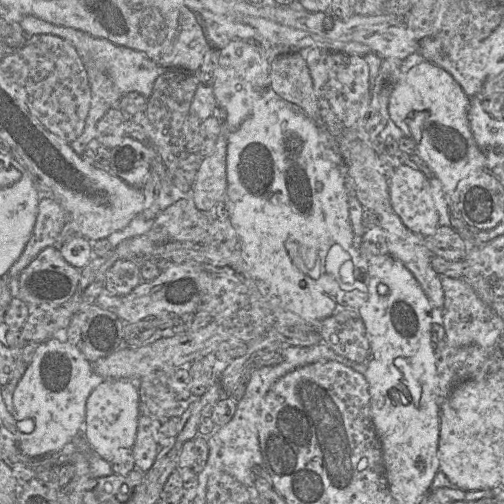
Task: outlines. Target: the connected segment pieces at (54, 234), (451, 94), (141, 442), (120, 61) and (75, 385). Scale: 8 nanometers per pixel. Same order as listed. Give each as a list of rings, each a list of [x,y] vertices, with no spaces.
[[[42,196],[38,203],[35,225],[20,257],[5,277],[18,277],[20,272],[46,247],[57,245],[58,235],[67,221],[63,207],[52,197]]]
[[[423,61],[402,75],[392,91],[388,112],[391,120],[404,135],[413,141],[415,153],[426,163],[442,184],[447,194],[447,206],[451,227],[469,246],[477,246],[472,231],[463,219],[457,204],[457,185],[470,174],[486,169],[486,159],[475,143],[468,121],[470,98],[461,86],[443,68]]]
[[[145,414],[140,415],[136,440],[131,451],[135,468],[143,473],[153,466],[160,450],[153,436],[153,419]]]
[[[26,15],[20,20],[20,26],[27,37],[36,35],[57,36],[71,44],[85,67],[91,91],[90,107],[81,135],[69,143],[72,150],[81,155],[89,141],[96,136],[98,121],[111,108],[118,108],[122,96],[137,92],[148,99],[153,91],[156,79],[165,71],[142,52],[115,45],[105,39],[92,37],[74,28],[54,25],[35,16]]]
[[[53,337],[42,342],[13,392],[15,419],[17,421],[32,419],[35,423],[31,433],[15,432],[14,440],[18,449],[26,456],[39,456],[58,452],[79,434],[84,436],[87,398],[103,380],[104,378],[94,371],[92,363],[82,352],[63,337]]]

